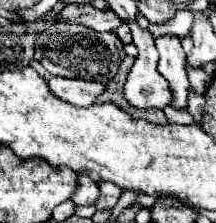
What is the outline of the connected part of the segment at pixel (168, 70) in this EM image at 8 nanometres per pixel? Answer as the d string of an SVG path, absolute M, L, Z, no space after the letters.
M165 35L165 37L159 37L155 45L161 57L161 61L157 63L157 69L173 89L171 107L185 109L187 97L189 97L189 79L187 79L187 61L185 61L185 51L181 47L181 41L179 37Z

